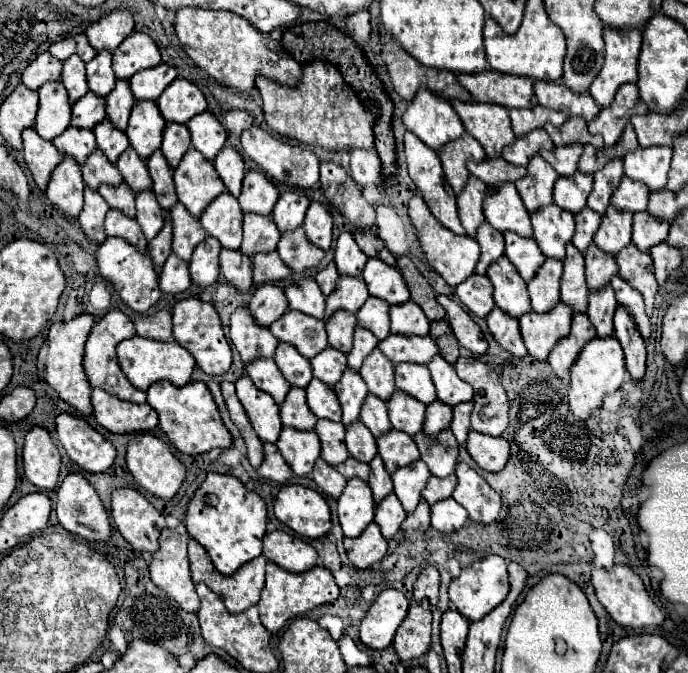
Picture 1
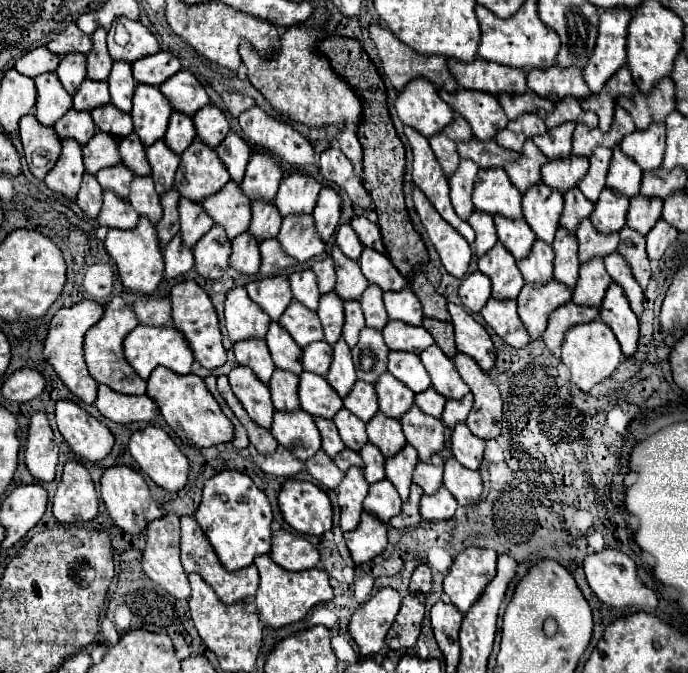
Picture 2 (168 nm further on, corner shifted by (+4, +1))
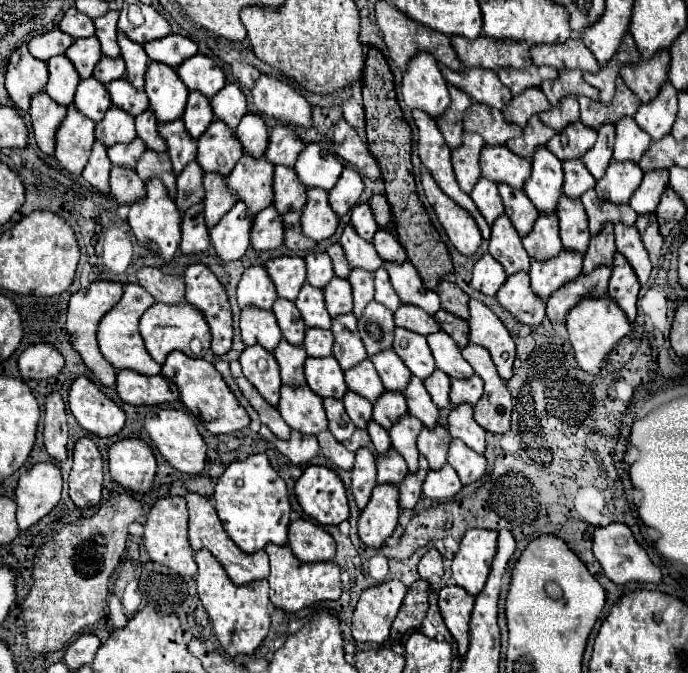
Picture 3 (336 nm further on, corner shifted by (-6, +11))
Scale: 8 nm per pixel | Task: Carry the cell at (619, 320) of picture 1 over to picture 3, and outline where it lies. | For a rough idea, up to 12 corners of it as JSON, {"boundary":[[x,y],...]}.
{"boundary":[[616,252],[608,294],[626,318],[636,318],[634,270]]}

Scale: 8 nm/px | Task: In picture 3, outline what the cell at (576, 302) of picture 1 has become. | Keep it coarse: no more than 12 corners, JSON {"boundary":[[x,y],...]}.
{"boundary":[[580,200],[558,202],[564,250],[586,254],[590,232]]}

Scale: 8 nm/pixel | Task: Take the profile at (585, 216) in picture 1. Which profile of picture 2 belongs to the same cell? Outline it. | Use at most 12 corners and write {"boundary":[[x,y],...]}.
{"boundary":[[580,188],[564,192],[560,226],[574,232],[588,218],[594,204]]}

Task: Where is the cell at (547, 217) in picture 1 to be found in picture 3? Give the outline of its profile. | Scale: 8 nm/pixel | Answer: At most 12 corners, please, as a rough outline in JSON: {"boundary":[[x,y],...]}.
{"boundary":[[538,148],[524,192],[540,214],[556,214],[562,162]]}

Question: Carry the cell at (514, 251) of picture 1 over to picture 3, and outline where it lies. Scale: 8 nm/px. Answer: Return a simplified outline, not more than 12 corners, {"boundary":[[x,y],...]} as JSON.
{"boundary":[[498,184],[506,216],[520,238],[528,236],[538,210],[524,192]]}

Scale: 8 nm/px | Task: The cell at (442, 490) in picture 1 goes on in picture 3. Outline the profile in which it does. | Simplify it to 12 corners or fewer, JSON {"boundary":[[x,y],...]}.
{"boundary":[[440,424],[424,428],[418,450],[432,470],[446,464],[452,436]]}

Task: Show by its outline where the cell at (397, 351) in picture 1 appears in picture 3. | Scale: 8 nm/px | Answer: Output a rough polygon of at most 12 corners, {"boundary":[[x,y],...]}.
{"boundary":[[402,304],[394,312],[396,326],[420,336],[440,330],[422,308]]}

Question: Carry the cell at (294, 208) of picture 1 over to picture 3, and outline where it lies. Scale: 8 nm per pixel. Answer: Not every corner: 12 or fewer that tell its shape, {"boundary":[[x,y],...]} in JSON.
{"boundary":[[308,144],[294,166],[304,188],[326,192],[342,174],[342,162]]}

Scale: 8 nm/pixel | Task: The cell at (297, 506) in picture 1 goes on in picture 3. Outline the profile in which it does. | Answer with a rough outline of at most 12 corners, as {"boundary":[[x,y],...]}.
{"boundary":[[326,466],[304,468],[294,492],[318,524],[350,514],[342,480]]}

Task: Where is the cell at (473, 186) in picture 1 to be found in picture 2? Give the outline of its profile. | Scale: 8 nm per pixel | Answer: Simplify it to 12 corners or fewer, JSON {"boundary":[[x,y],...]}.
{"boundary":[[462,160],[448,178],[454,212],[466,220],[478,166]]}

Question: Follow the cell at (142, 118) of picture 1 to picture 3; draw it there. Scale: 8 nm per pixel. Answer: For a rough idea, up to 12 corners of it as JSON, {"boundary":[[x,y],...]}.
{"boundary":[[154,62],[146,94],[158,122],[178,120],[188,100],[176,70]]}

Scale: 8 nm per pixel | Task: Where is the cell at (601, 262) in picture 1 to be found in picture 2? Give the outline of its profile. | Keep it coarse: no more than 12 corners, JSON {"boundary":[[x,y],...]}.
{"boundary":[[590,218],[576,230],[580,262],[608,256],[620,236],[600,234]]}

